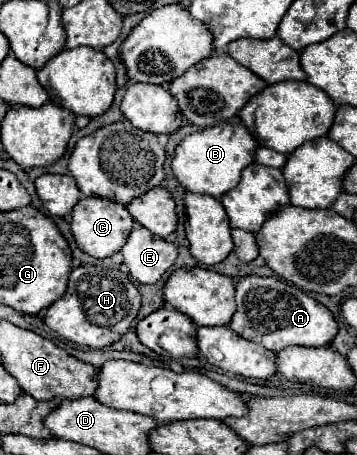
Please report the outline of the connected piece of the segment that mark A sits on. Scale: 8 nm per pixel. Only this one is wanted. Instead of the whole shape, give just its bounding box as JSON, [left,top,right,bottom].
[230,277,338,353]

